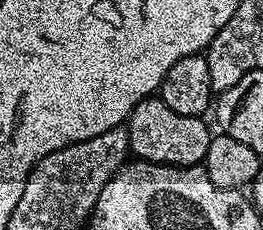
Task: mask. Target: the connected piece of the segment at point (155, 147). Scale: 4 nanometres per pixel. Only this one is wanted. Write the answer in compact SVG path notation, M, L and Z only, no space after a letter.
M158 95L148 96L137 102L125 121L127 137L131 143L130 155L149 164L169 164L173 168L202 165L213 139L213 132L207 129L205 121L198 116L186 116L177 114L177 110L169 110L169 106L165 106Z

